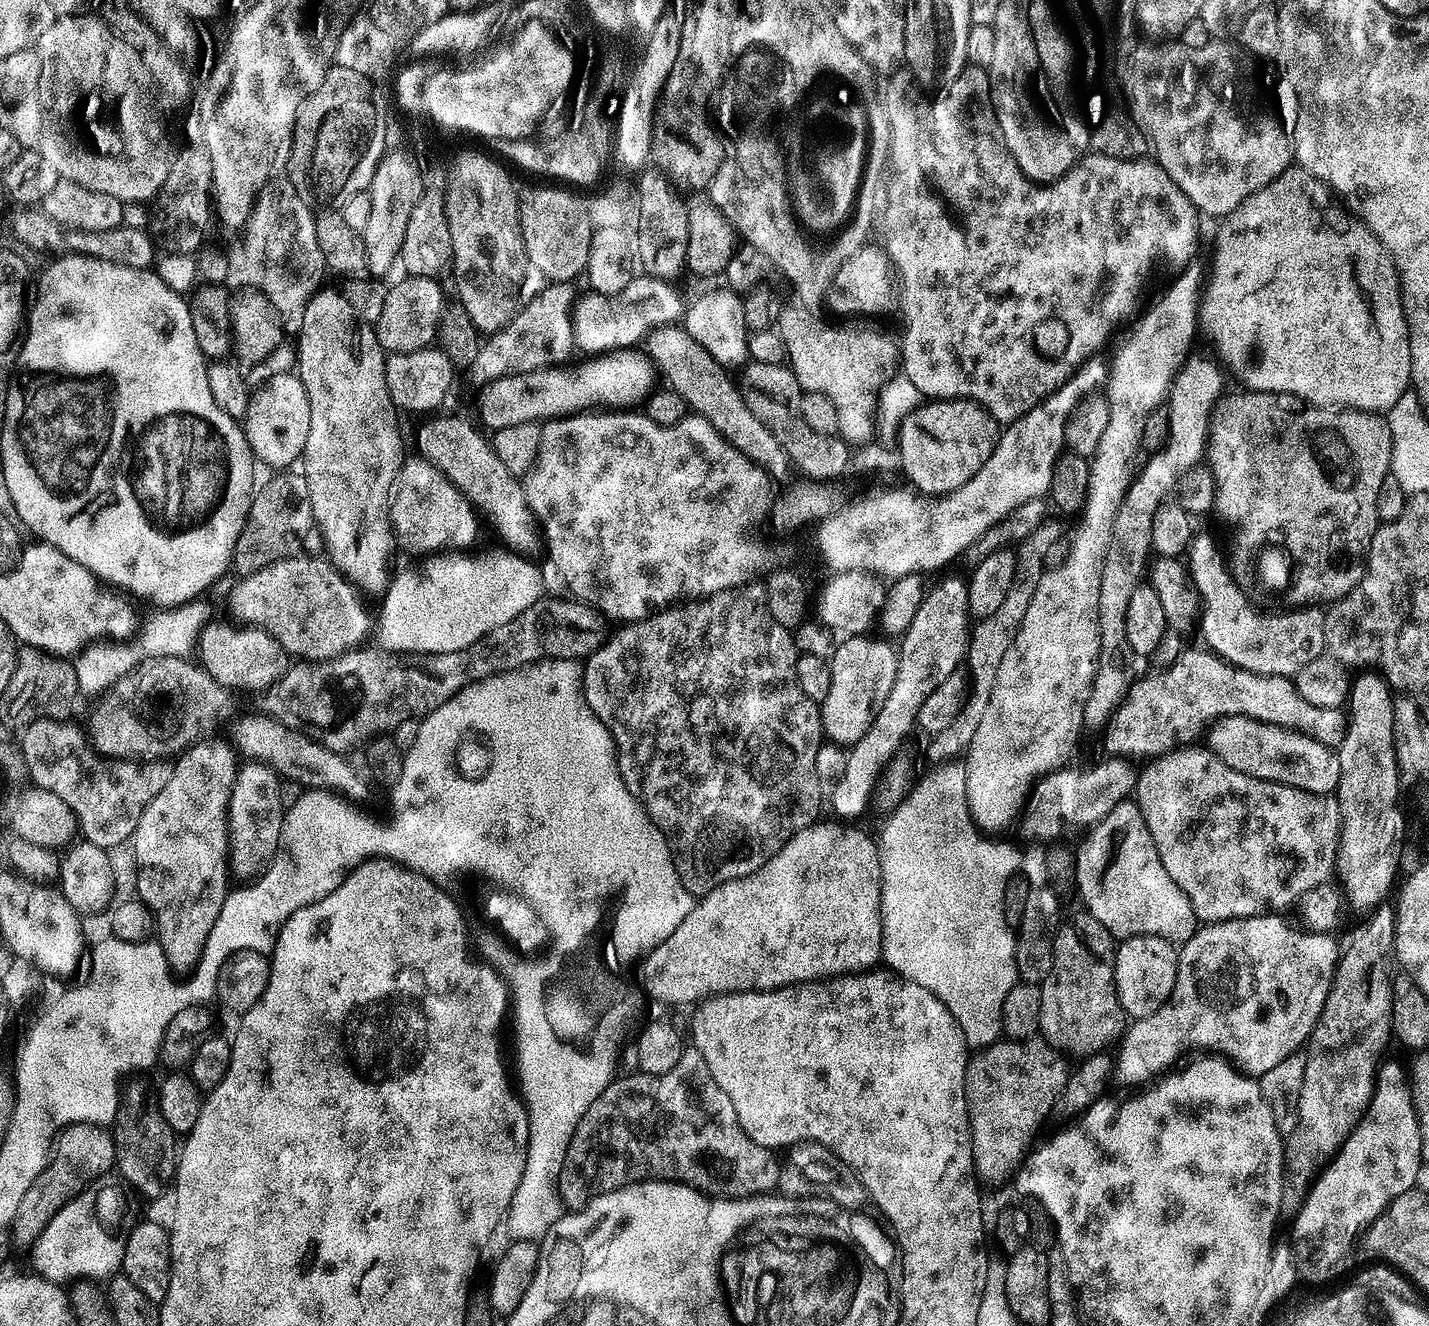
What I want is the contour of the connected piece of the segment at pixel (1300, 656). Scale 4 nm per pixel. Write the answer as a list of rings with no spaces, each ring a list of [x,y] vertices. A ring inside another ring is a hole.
[[[1210,533],[1193,535],[1186,553],[1186,567],[1198,597],[1198,628],[1200,624],[1203,643],[1207,651],[1216,653],[1227,664],[1258,676],[1292,678],[1306,662],[1325,655],[1324,612],[1316,606],[1296,606],[1267,616],[1264,613],[1267,611],[1257,607],[1249,593],[1237,584],[1225,550],[1216,545]]]

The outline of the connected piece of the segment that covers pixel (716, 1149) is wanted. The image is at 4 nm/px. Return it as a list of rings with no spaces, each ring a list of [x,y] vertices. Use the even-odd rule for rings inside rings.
[[[685,1047],[682,1058],[678,1058],[678,1066],[674,1070],[669,1070],[661,1076],[645,1076],[635,1074],[636,1076],[617,1075],[594,1098],[590,1110],[580,1116],[578,1126],[572,1132],[572,1141],[566,1150],[566,1158],[562,1162],[560,1176],[556,1179],[556,1188],[560,1191],[561,1205],[568,1212],[578,1212],[585,1208],[594,1198],[598,1198],[607,1192],[613,1192],[619,1188],[625,1188],[631,1184],[642,1184],[645,1181],[667,1180],[677,1184],[687,1184],[689,1188],[694,1188],[698,1192],[704,1193],[705,1196],[719,1198],[721,1200],[751,1200],[754,1196],[767,1196],[777,1191],[776,1183],[780,1180],[780,1164],[776,1161],[777,1153],[771,1148],[762,1146],[742,1130],[742,1122],[738,1122],[738,1114],[734,1110],[734,1102],[730,1102],[730,1097],[718,1082],[714,1082],[714,1077],[710,1074],[710,1069],[706,1067],[706,1062],[702,1059],[702,1054],[694,1047]]]

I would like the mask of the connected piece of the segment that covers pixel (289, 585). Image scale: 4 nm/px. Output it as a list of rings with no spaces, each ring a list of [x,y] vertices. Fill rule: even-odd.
[[[301,554],[263,568],[258,574],[237,579],[232,588],[232,612],[239,621],[263,628],[279,642],[289,657],[304,662],[333,662],[359,649],[372,628],[361,589],[343,576],[327,559],[316,554]]]

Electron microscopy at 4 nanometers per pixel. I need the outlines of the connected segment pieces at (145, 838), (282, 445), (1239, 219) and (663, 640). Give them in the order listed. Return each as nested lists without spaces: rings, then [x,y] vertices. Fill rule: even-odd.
[[[218,738],[204,739],[179,755],[175,763],[171,765],[166,786],[162,786],[161,792],[152,799],[150,806],[146,806],[146,810],[142,810],[142,818],[138,818],[138,826],[130,841],[130,848],[136,851],[137,893],[135,892],[135,895],[148,908],[149,914],[152,916],[156,943],[162,946],[169,964],[180,974],[189,973],[196,967],[197,961],[200,960],[200,954],[206,946],[206,938],[210,938],[210,930],[214,930],[214,922],[218,922],[218,914],[222,914],[222,906],[230,891],[230,883],[228,884],[228,876],[230,877],[228,807],[238,771],[238,753],[231,743],[223,744],[222,741],[216,739]]]
[[[295,371],[274,374],[261,388],[255,389],[249,395],[248,409],[242,421],[244,437],[252,447],[252,455],[261,465],[269,464],[272,470],[288,470],[292,464],[304,455],[306,438],[310,435],[310,398],[306,398],[306,390],[302,386],[299,375]]]
[[[1289,166],[1285,172],[1278,174],[1278,178],[1274,178],[1274,182],[1250,194],[1250,198],[1243,200],[1229,216],[1223,217],[1219,224],[1220,229],[1216,232],[1216,249],[1212,252],[1212,277],[1209,278],[1208,285],[1200,296],[1198,324],[1203,335],[1205,332],[1212,339],[1217,352],[1215,355],[1240,375],[1240,380],[1244,383],[1241,385],[1245,389],[1253,392],[1270,392],[1281,397],[1297,396],[1298,399],[1305,400],[1305,405],[1313,408],[1335,408],[1377,414],[1387,413],[1388,409],[1394,406],[1394,402],[1398,402],[1398,398],[1402,398],[1402,394],[1409,391],[1412,383],[1412,363],[1408,323],[1404,317],[1400,297],[1400,277],[1396,274],[1392,259],[1388,257],[1388,251],[1381,246],[1375,234],[1362,221],[1356,219],[1347,207],[1338,203],[1337,197],[1328,185],[1321,182],[1317,176],[1311,176],[1302,167]]]
[[[749,582],[747,584],[740,584],[737,588],[727,588],[721,592],[716,592],[712,596],[692,598],[687,602],[680,602],[675,606],[659,609],[653,612],[651,616],[647,616],[645,620],[633,620],[625,623],[623,626],[617,627],[620,629],[618,629],[613,636],[611,633],[611,635],[605,639],[604,643],[601,644],[600,648],[591,652],[582,664],[584,700],[590,706],[592,713],[600,719],[602,726],[606,726],[606,730],[610,730],[612,741],[616,747],[616,765],[620,771],[622,782],[626,782],[630,794],[634,794],[638,797],[640,803],[643,804],[645,810],[647,810],[649,818],[654,822],[654,826],[658,826],[658,830],[666,838],[678,878],[682,882],[682,886],[686,886],[686,890],[694,898],[710,894],[710,890],[714,890],[718,886],[722,886],[731,880],[740,880],[744,876],[754,874],[759,868],[766,866],[766,864],[770,862],[770,860],[774,858],[774,856],[778,854],[796,834],[798,834],[798,830],[810,828],[813,824],[817,823],[819,816],[816,815],[820,812],[820,787],[822,787],[822,781],[816,769],[816,763],[818,762],[818,750],[820,749],[820,745],[825,743],[826,740],[824,724],[820,720],[821,705],[814,703],[810,698],[806,698],[806,693],[802,691],[802,686],[798,686],[798,674],[796,673],[796,657],[798,653],[796,651],[796,642],[793,633],[789,631],[789,629],[778,626],[778,622],[774,622],[774,614],[770,614],[768,602],[766,600],[767,587],[765,587],[763,583],[756,583],[757,582]]]

